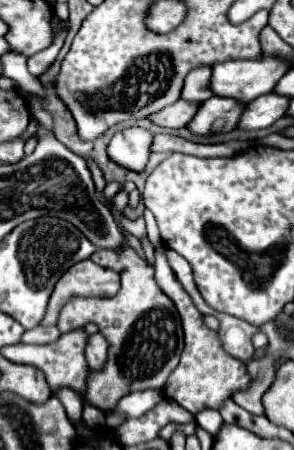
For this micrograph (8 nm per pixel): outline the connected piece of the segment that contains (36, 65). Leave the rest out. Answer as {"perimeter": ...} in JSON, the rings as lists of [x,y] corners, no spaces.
{"perimeter":[[[55,18],[55,24],[59,26],[59,32],[57,32],[57,36],[55,36],[55,42],[53,42],[49,48],[45,48],[45,50],[41,50],[41,52],[37,52],[37,54],[33,54],[33,56],[27,58],[27,68],[29,68],[29,72],[35,74],[35,76],[39,76],[41,72],[45,72],[45,70],[49,68],[49,64],[53,64],[53,60],[57,58],[57,54],[59,54],[59,50],[61,50],[61,46],[63,46],[67,28],[59,22],[59,18]]]}

